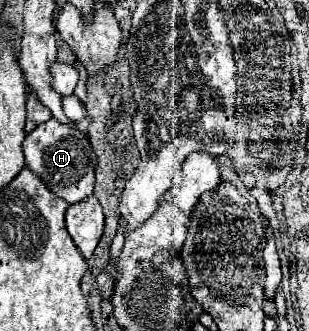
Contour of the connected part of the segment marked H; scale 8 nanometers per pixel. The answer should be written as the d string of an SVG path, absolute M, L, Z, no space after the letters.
M51 117L25 137L23 153L25 153L25 167L37 173L37 177L45 181L47 189L53 195L65 199L67 203L79 203L93 193L97 155L93 153L91 141L85 131L71 125L61 125L61 121Z

